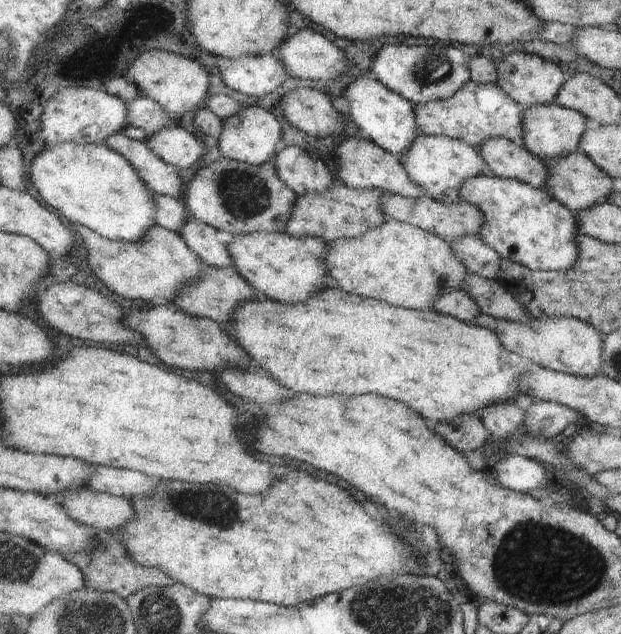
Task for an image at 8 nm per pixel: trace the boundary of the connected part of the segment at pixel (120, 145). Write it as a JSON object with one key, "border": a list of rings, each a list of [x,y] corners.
{"border":[[[118,132],[101,142],[123,155],[154,193],[178,199],[184,197],[179,168],[160,160],[144,141],[130,139]]]}

